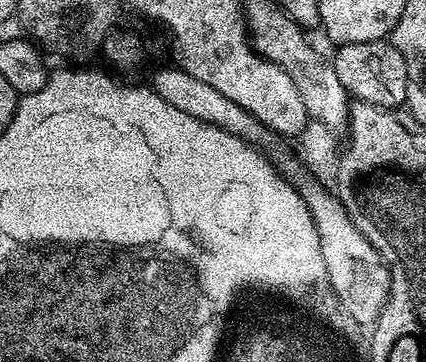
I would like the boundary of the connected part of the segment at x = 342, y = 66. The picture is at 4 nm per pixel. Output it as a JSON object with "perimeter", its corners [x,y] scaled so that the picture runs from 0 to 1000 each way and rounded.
{"perimeter":[[[904,108],[859,119],[803,119],[789,133],[777,188],[793,207],[819,268],[852,285],[932,301],[951,285],[960,232],[960,182],[941,141]]]}

